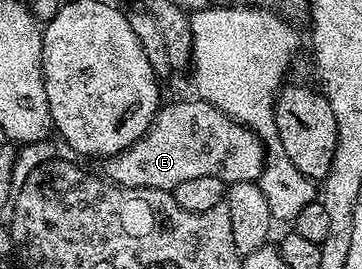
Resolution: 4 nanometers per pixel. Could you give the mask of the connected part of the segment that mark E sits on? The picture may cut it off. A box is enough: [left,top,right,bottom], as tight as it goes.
[103,99,265,189]

